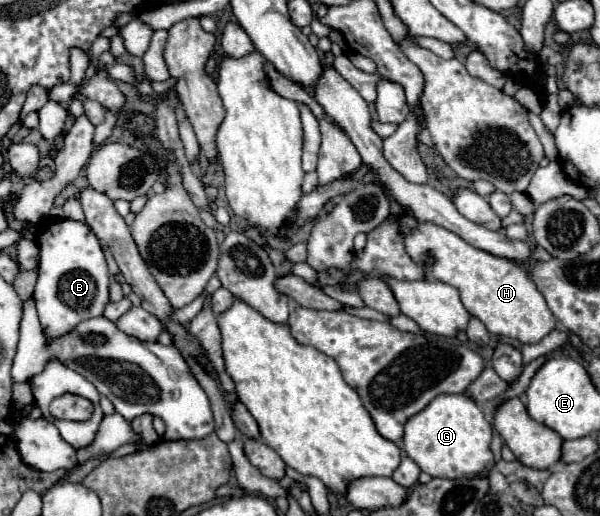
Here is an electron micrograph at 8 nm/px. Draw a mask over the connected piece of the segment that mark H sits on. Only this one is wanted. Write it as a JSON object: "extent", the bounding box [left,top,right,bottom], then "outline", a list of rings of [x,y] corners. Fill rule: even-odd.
{"extent":[401,215,555,343],"outline":[[[411,215],[401,217],[403,243],[409,257],[425,267],[425,279],[449,283],[459,289],[465,309],[481,319],[491,335],[507,335],[519,343],[539,343],[549,331],[555,329],[555,317],[547,309],[543,295],[527,277],[527,267],[509,259],[485,253],[453,231],[435,223],[417,221]],[[429,259],[433,263],[429,265]]]}

